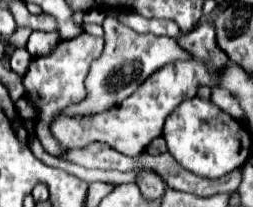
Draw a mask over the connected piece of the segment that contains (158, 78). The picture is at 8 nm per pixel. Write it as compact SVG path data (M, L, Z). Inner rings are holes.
M201 23L193 31L179 35L177 43L185 47L185 51L189 51L191 59L169 63L157 69L149 79L145 79L145 83L139 85L137 91L133 91L133 95L129 95L125 101L105 113L85 117L59 115L51 123L51 135L57 139L57 143L61 143L61 147L65 149L77 149L99 141L115 147L115 151L121 151L123 155L139 155L141 151L145 151L147 145L161 135L167 115L181 101L195 97L201 85L217 87L217 77L229 63L227 55L215 43L215 29L211 23Z

